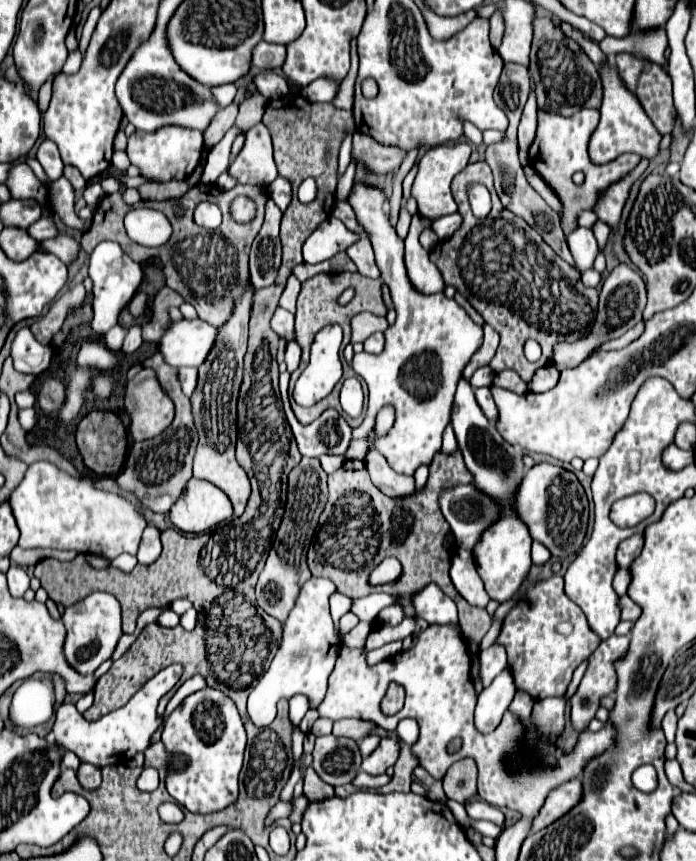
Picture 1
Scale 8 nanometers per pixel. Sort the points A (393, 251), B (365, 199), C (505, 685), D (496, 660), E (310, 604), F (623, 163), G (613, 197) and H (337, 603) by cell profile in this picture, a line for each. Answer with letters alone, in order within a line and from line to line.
A B
C
D
E
F
G
H

